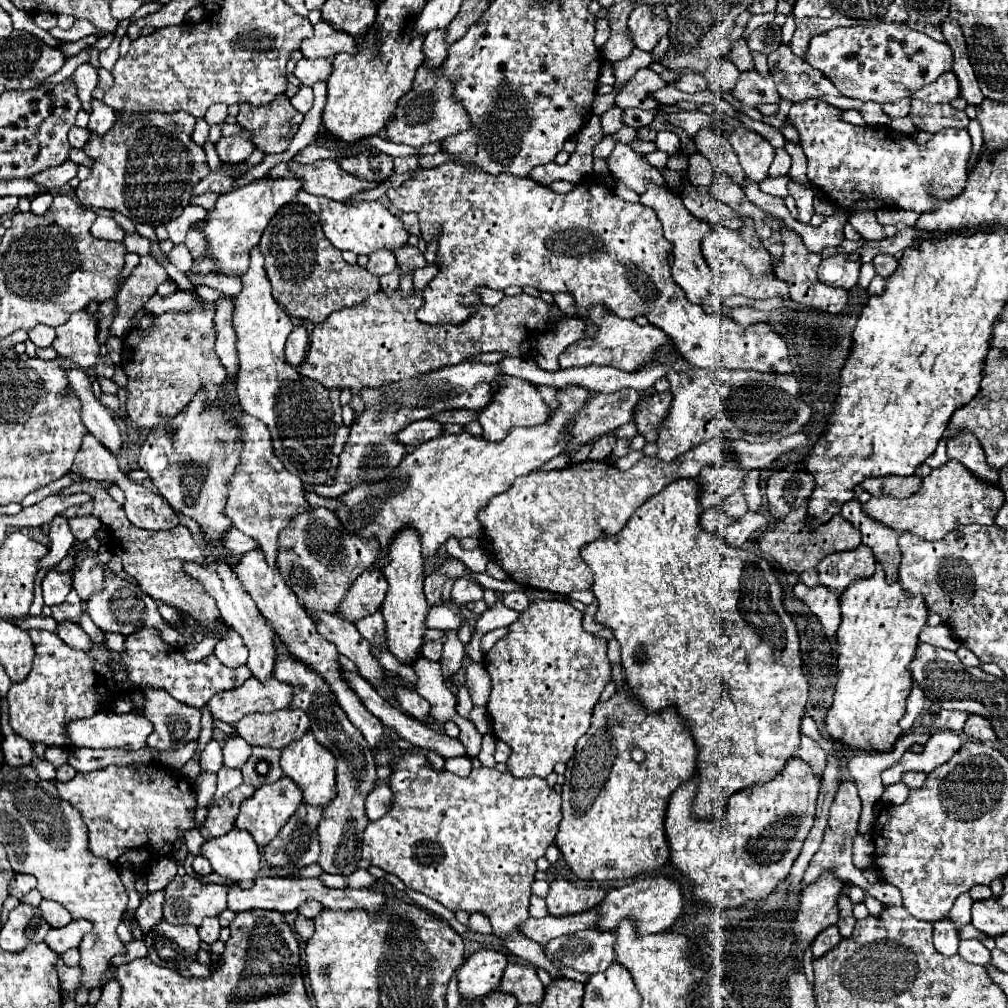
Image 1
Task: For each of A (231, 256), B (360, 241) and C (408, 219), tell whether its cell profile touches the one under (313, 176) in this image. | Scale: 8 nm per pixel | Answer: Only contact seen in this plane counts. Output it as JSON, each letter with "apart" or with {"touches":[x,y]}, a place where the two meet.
{"A":{"touches":[288,177]},"B":{"touches":[322,196]},"C":"apart"}

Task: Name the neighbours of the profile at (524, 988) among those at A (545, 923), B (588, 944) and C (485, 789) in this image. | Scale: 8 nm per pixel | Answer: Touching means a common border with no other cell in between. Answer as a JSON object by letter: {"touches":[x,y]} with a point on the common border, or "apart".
{"A":"apart","B":"apart","C":{"touches":[530,964]}}

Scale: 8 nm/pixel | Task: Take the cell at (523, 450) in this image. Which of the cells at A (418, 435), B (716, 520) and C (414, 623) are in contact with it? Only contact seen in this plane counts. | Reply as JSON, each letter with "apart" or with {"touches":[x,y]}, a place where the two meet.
{"A":{"touches":[429,439]},"B":"apart","C":{"touches":[396,534]}}

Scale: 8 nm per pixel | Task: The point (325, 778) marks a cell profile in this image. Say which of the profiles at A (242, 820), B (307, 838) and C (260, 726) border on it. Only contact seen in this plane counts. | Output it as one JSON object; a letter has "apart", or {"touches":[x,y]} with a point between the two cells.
{"A":{"touches":[295,785]},"B":{"touches":[313,805]},"C":{"touches":[295,739]}}

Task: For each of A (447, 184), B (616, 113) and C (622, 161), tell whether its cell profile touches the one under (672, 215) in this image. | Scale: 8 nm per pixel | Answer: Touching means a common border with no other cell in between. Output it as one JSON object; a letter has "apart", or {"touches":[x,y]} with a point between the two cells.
{"A":{"touches":[660,223]},"B":"apart","C":{"touches":[651,181]}}

